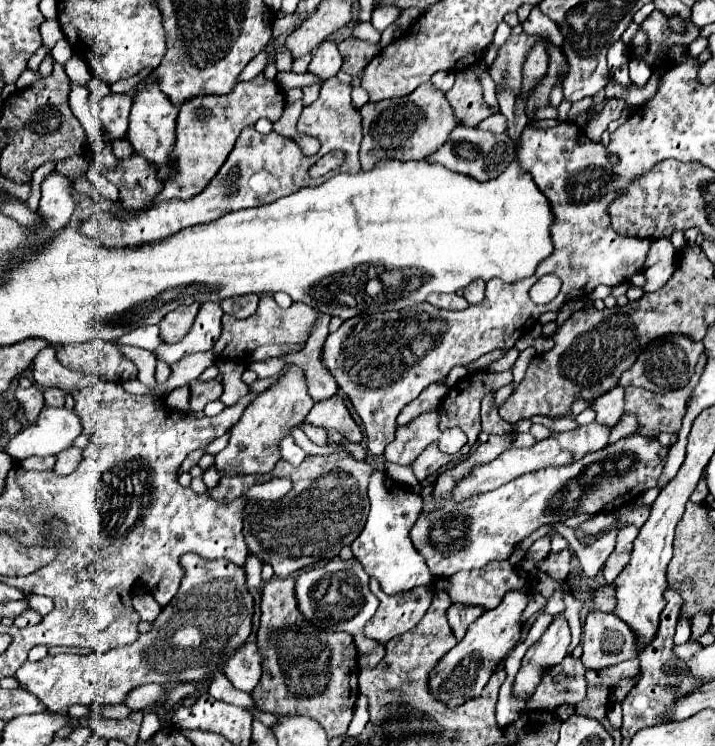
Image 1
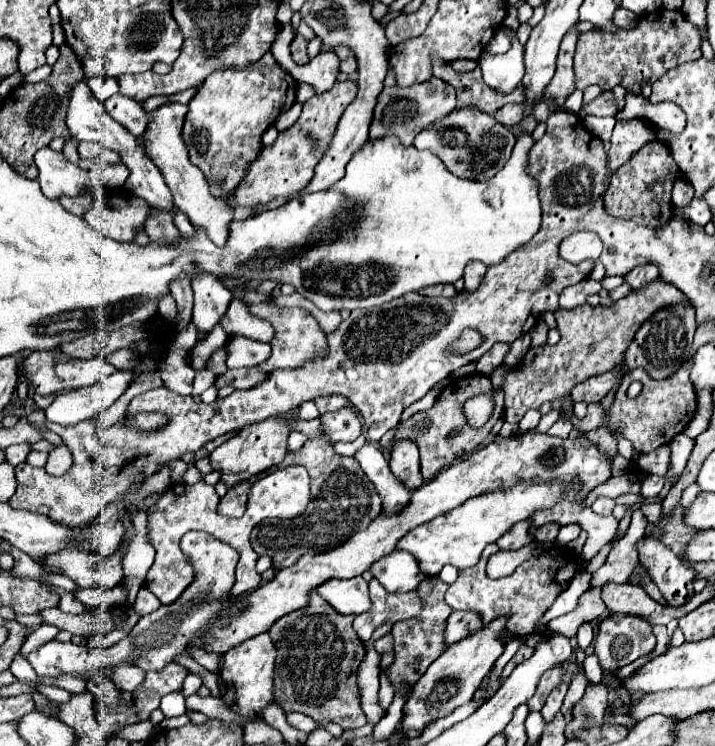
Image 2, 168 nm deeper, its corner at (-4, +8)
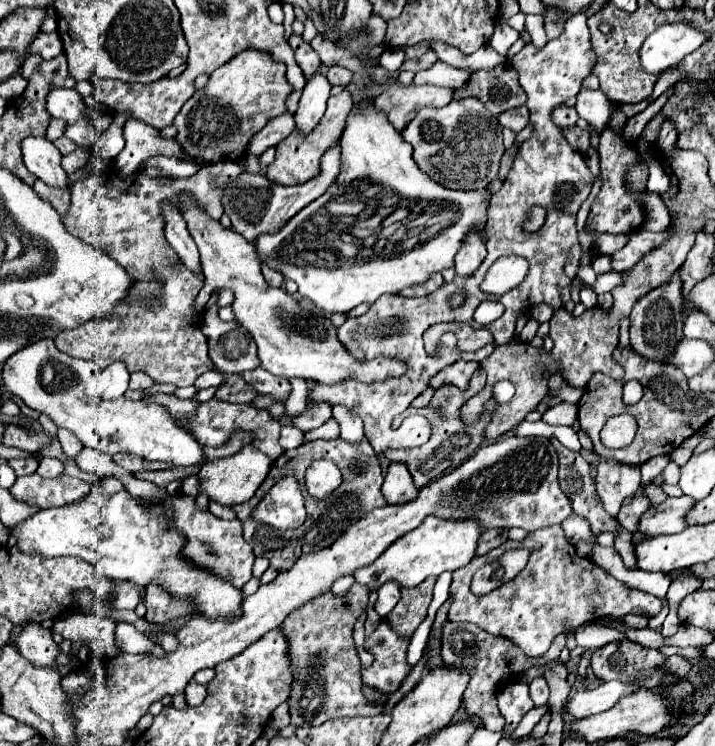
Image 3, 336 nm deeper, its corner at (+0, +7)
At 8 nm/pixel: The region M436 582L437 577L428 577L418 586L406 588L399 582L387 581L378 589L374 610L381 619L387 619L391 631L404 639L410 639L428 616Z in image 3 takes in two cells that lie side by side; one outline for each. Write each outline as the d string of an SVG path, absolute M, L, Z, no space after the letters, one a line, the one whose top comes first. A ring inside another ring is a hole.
M428 577L418 586L402 587L399 602L386 616L391 631L404 639L410 639L428 616L436 582L437 577Z
M387 581L379 587L379 596L374 605L374 610L381 616L381 619L386 618L391 613L391 610L395 608L397 602L399 602L401 589L402 586L396 581Z

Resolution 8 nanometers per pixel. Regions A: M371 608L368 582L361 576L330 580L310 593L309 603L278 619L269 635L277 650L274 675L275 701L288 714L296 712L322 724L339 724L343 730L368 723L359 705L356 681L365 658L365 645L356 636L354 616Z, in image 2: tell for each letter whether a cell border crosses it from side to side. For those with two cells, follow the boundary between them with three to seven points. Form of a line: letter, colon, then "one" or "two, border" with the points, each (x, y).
A: two, border (315, 591), (342, 614), (354, 615)

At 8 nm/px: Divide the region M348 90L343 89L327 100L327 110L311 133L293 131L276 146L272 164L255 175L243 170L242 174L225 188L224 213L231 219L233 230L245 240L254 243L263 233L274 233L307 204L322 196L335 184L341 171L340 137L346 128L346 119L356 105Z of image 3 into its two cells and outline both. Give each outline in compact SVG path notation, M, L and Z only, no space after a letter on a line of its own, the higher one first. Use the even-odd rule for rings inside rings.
M346 89L337 95L331 95L327 100L327 110L320 118L318 126L315 126L311 133L302 133L298 129L293 129L284 140L281 140L276 146L276 154L272 164L263 170L264 176L271 182L281 184L281 186L304 184L315 177L319 172L323 153L334 143L340 141L344 128L346 128L346 119L356 108L351 96Z
M337 141L323 153L320 159L320 169L315 177L304 184L281 186L271 182L264 173L250 174L243 170L242 174L225 188L223 195L224 213L231 219L233 230L241 234L245 240L254 243L263 233L274 233L282 229L286 222L307 204L322 196L330 186L335 184L341 171L341 145Z

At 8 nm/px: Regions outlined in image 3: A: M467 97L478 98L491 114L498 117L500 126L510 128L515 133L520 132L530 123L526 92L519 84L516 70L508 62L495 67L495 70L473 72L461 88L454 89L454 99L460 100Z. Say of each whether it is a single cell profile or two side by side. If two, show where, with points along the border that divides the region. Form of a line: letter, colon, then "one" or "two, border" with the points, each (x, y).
A: two, border (525, 105), (518, 105), (507, 109), (498, 117)

